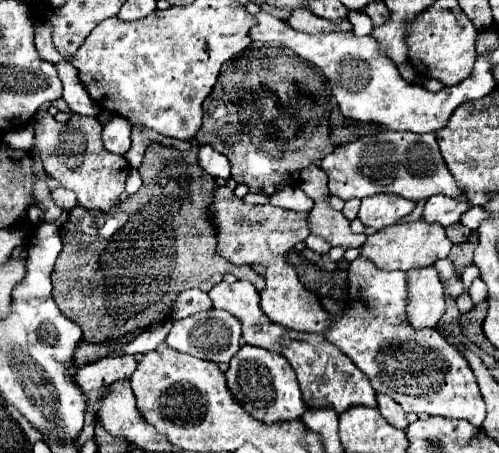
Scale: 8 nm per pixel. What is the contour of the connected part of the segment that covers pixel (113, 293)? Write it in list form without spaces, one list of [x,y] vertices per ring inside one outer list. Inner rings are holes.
[[[191,141],[191,149],[189,151],[181,151],[181,149],[175,149],[175,147],[169,147],[169,145],[163,145],[163,143],[151,143],[145,151],[145,157],[143,157],[143,163],[141,163],[141,175],[143,175],[143,187],[131,195],[127,201],[123,201],[119,207],[103,213],[103,211],[87,211],[83,207],[75,207],[69,211],[69,219],[59,227],[59,233],[61,233],[61,241],[63,241],[63,249],[55,261],[55,267],[53,267],[53,273],[51,273],[51,279],[53,279],[53,299],[57,303],[57,307],[61,309],[63,315],[67,315],[71,321],[75,321],[81,329],[83,329],[83,339],[85,341],[91,341],[91,343],[101,343],[105,339],[117,339],[117,337],[123,337],[131,331],[137,331],[137,329],[149,329],[151,325],[159,323],[159,321],[165,321],[171,317],[171,305],[175,301],[175,297],[187,289],[201,289],[201,291],[209,291],[215,283],[219,283],[223,279],[225,273],[233,273],[237,279],[247,279],[251,281],[257,291],[261,291],[265,287],[265,279],[261,275],[257,275],[251,267],[247,265],[231,265],[229,261],[225,261],[223,257],[219,257],[219,253],[215,251],[215,229],[207,217],[207,203],[211,203],[211,193],[213,189],[217,187],[215,179],[205,173],[199,165],[197,165],[197,149],[199,145],[195,141]]]

